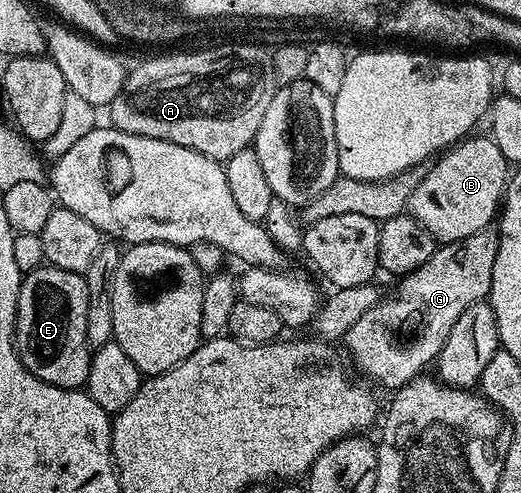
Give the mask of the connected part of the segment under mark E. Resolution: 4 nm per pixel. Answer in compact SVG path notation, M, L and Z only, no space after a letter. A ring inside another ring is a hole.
M39 267L25 272L18 291L16 350L38 379L63 389L79 389L88 380L92 353L86 335L88 282L65 269Z

